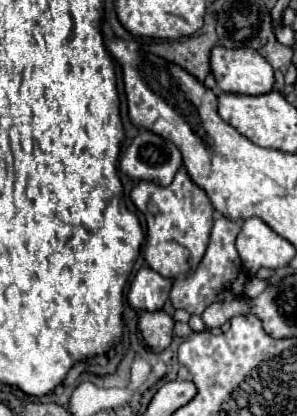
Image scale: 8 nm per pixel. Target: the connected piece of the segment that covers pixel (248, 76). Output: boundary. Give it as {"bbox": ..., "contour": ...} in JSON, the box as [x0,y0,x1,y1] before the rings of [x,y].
{"bbox":[212,49,274,95],"contour":[[[212,49],[212,73],[222,93],[264,95],[274,89],[274,69],[254,49]]]}

